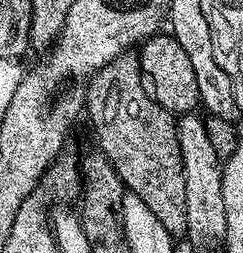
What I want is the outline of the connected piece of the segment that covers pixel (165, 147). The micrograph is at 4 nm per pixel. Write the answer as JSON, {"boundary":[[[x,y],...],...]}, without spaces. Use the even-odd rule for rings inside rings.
{"boundary":[[[125,53],[110,61],[105,67],[98,67],[88,80],[86,96],[86,115],[92,118],[92,127],[96,130],[95,146],[114,165],[118,177],[124,182],[131,194],[137,195],[150,209],[158,221],[162,221],[162,229],[173,237],[184,237],[188,234],[186,221],[186,177],[182,173],[182,153],[178,145],[178,129],[173,112],[168,111],[161,103],[152,98],[146,86],[142,63],[135,54]]]}

